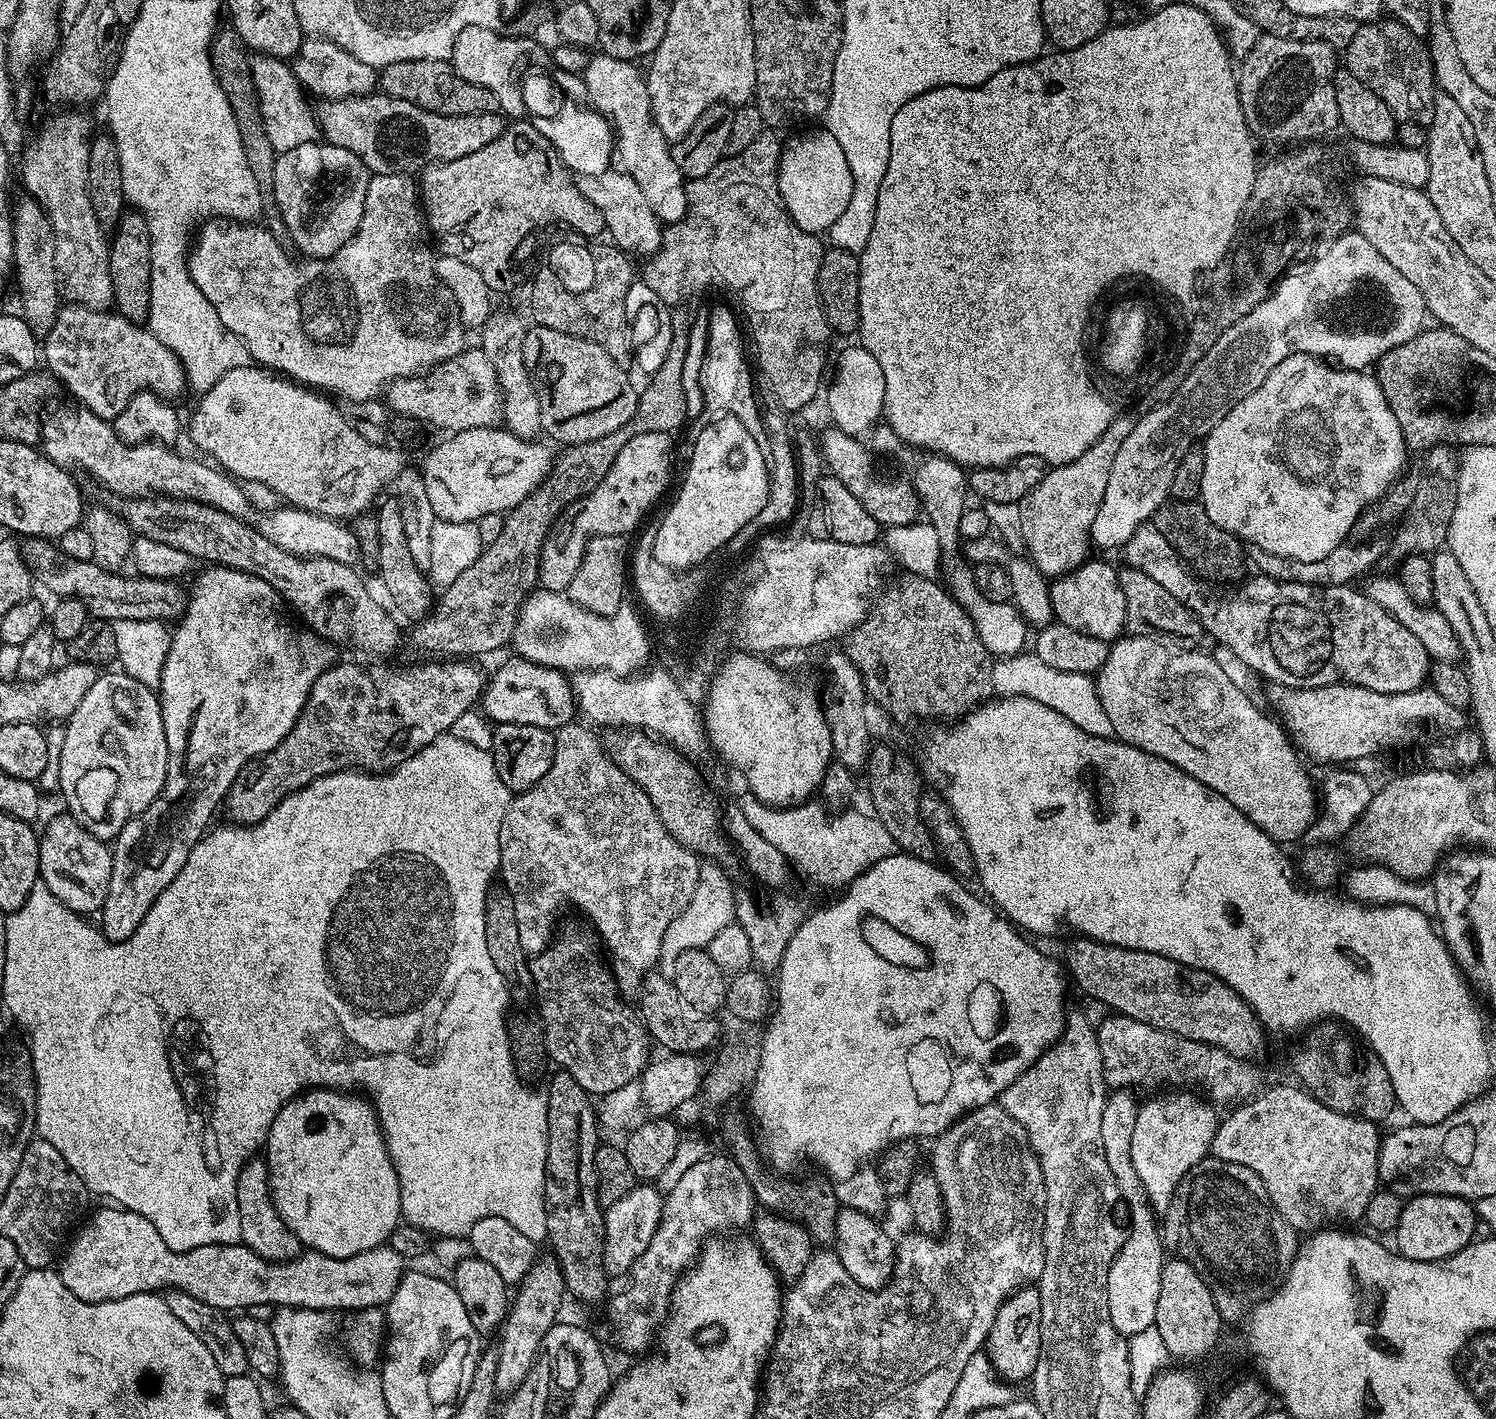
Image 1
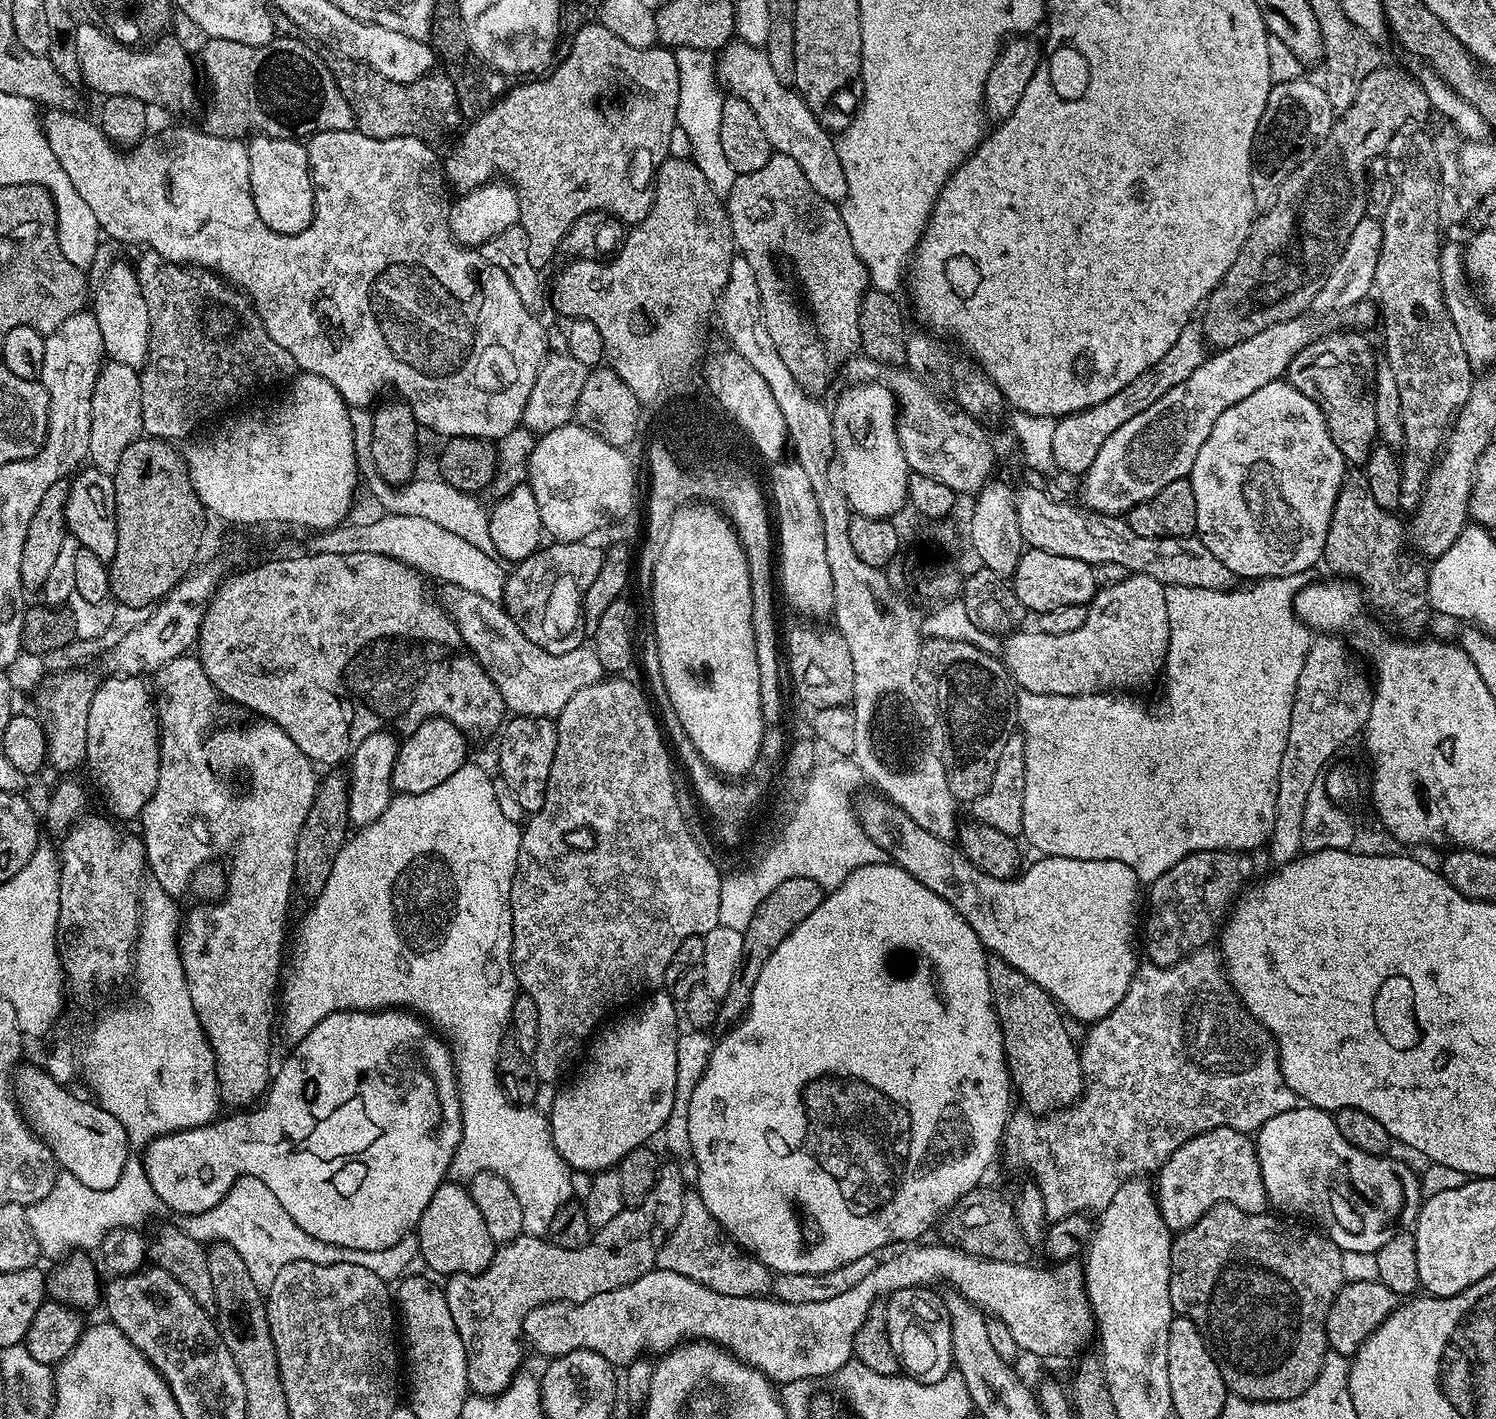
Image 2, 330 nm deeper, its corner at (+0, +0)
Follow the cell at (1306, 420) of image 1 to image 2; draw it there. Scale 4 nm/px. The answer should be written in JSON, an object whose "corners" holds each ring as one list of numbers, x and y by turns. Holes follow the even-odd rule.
{"corners":[[1281,378,1262,386,1262,390,1254,390,1250,398,1242,398,1230,410,1222,410,1222,415,1218,417,1218,422,1214,422,1214,430,1210,430,1210,438,1202,442,1202,450,1198,450,1198,458,1194,458,1192,467,1192,489,1194,490,1194,506,1196,507,1196,530,1195,535,1230,570,1237,578,1244,576,1248,582,1260,582,1265,577,1284,576,1298,574,1300,571,1315,569,1321,563,1324,547,1326,546,1326,534,1330,530,1330,518,1334,514,1334,506,1338,498,1338,490,1342,486,1346,475,1346,461,1342,450,1330,436,1328,429,1328,419,1324,412,1302,390,1298,390,1294,385,1288,383,1287,379]]}

